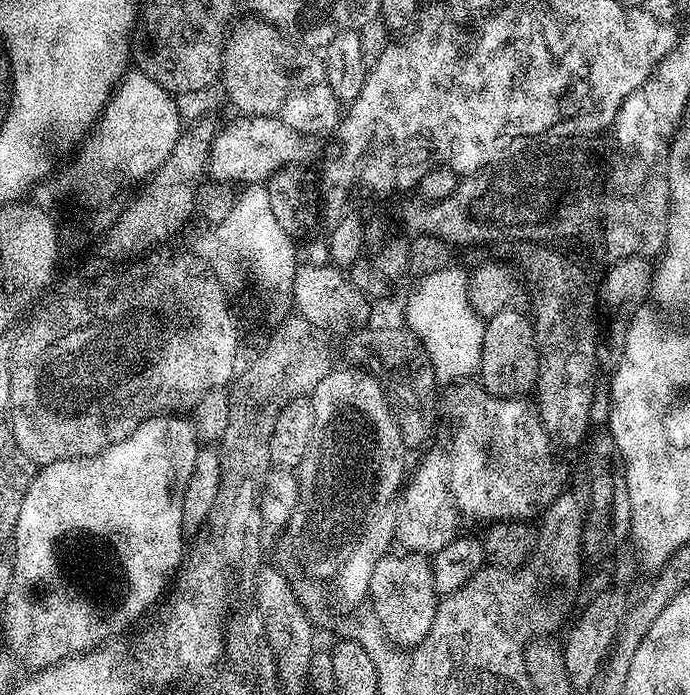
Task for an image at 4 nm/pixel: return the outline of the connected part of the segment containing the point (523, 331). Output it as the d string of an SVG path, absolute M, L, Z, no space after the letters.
M513 307L487 317L482 334L479 383L492 396L503 400L524 398L535 389L538 378L538 346L531 319Z

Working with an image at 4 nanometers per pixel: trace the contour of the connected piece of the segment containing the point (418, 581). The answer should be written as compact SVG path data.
M407 550L389 551L374 566L367 599L370 601L370 610L378 618L391 644L405 650L421 644L426 634L430 634L430 626L434 626L438 603L429 557Z

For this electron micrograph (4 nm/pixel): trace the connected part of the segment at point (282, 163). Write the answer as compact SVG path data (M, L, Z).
M240 116L229 128L221 127L212 140L208 176L221 184L247 186L264 184L278 170L304 166L312 156L313 141L290 130L279 118Z

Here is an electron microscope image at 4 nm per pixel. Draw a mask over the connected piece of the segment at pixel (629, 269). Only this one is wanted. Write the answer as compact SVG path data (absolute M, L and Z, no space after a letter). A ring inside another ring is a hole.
M635 256L611 265L605 271L608 273L601 278L600 288L598 284L598 316L602 321L602 327L599 329L596 341L596 366L601 373L611 374L618 370L618 362L622 362L622 350L626 350L626 330L630 330L630 322L634 318L638 306L642 306L642 302L646 302L646 298L650 294L653 271L654 264L651 259Z

